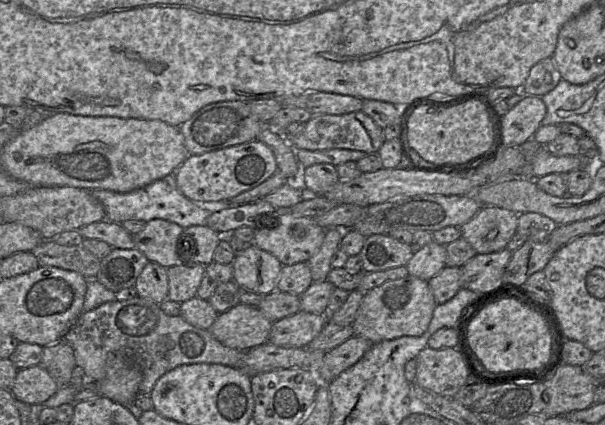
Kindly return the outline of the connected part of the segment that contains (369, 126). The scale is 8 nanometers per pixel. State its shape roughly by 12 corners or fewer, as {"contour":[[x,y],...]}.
{"contour":[[360,110],[313,115],[294,149],[378,153],[383,129]]}

